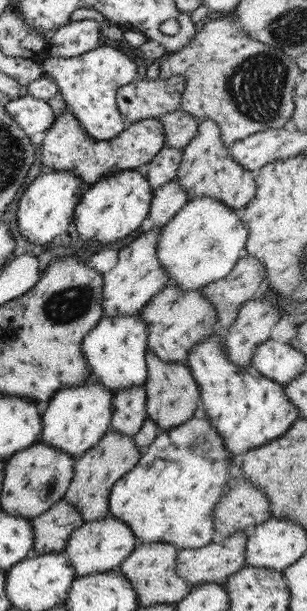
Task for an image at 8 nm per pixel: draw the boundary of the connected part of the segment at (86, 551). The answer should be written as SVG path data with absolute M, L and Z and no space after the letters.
M107 515L99 520L83 522L83 525L68 537L63 552L68 563L74 568L75 577L80 577L116 569L136 545L132 531L128 531L122 522Z

